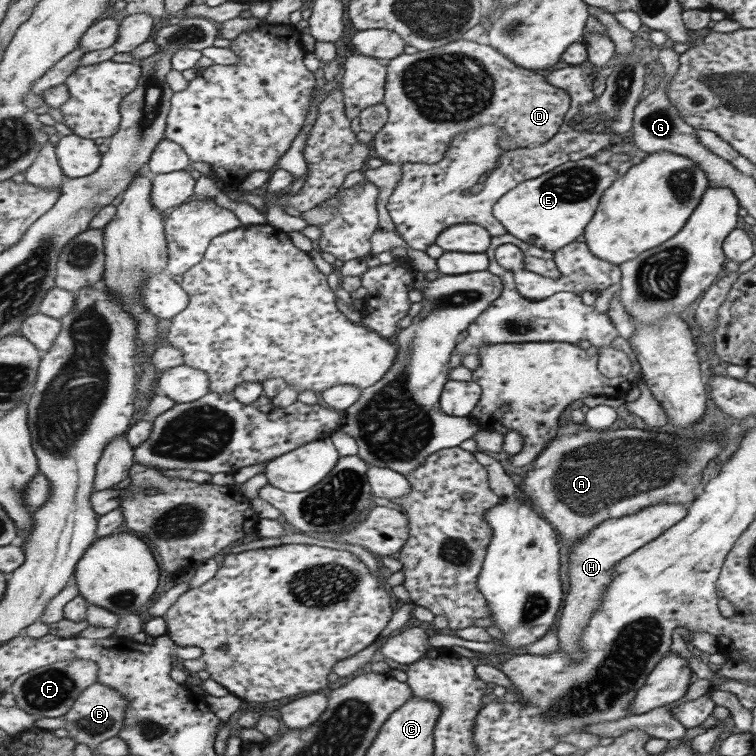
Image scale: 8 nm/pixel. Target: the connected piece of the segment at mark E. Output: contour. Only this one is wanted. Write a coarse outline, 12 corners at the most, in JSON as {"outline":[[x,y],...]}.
{"outline":[[594,156],[509,191],[493,214],[555,253],[582,239],[619,177]]}

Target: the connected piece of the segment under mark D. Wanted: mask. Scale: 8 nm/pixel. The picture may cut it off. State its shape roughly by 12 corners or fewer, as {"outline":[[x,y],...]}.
{"outline":[[491,45],[387,62],[389,163],[437,163],[483,126],[549,142],[572,95]]}

